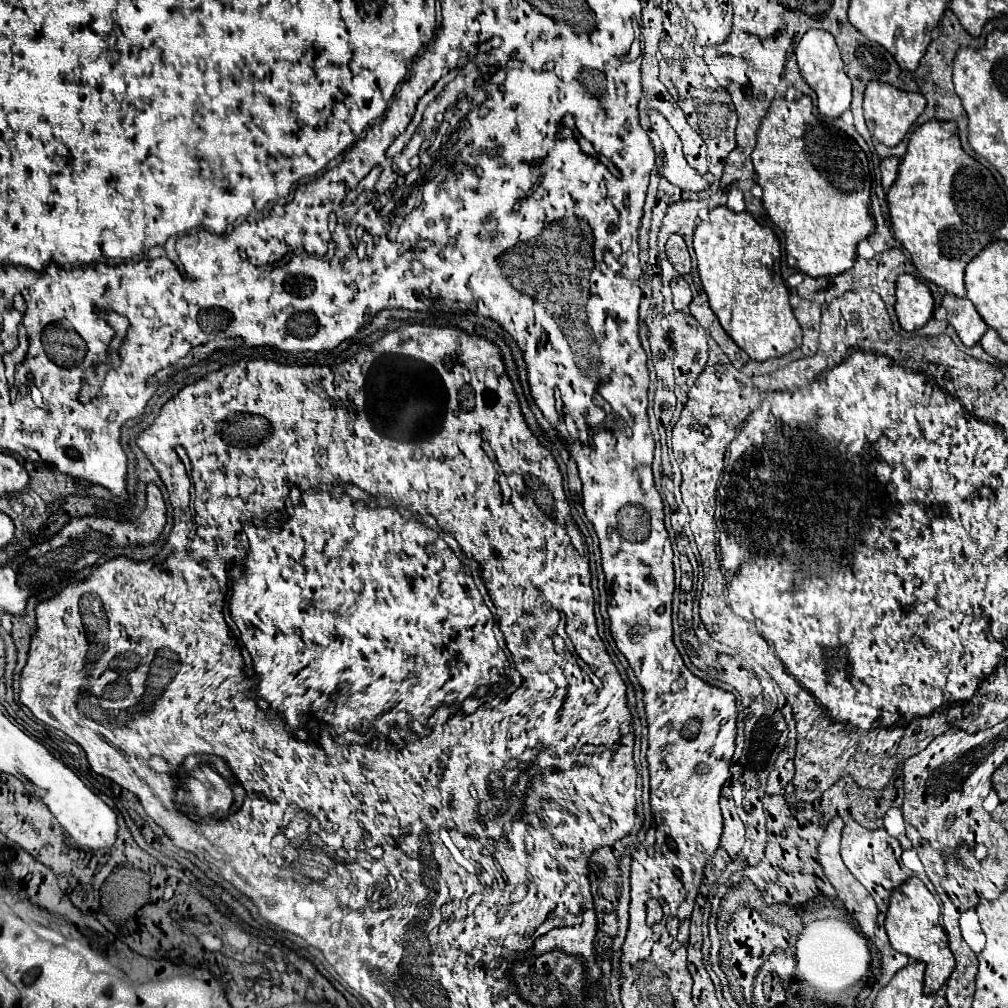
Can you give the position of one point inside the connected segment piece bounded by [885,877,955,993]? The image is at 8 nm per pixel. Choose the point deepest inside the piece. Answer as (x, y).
(912, 921)

